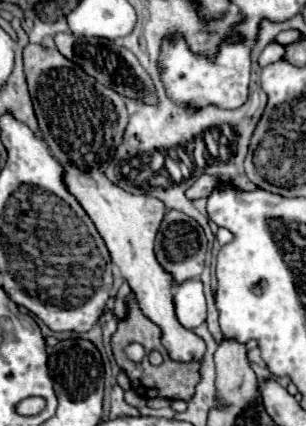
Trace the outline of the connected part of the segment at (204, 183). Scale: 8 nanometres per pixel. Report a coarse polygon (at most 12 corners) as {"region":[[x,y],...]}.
{"region":[[202,175],[186,191],[188,199],[210,197],[214,189],[226,185],[218,177]]}

